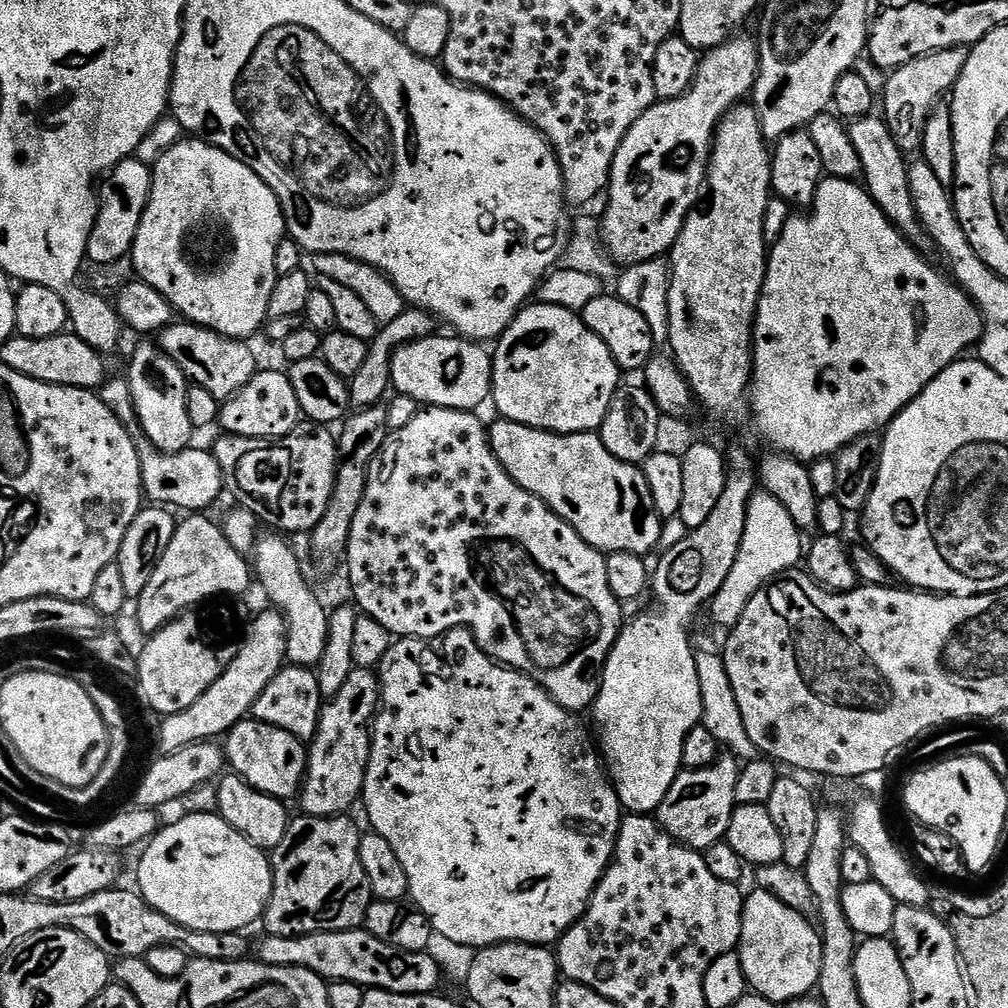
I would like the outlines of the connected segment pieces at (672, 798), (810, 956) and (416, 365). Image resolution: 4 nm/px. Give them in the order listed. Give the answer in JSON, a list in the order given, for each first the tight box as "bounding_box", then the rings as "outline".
[{"bounding_box":[658,754,741,850],"outline":[[[731,754],[721,755],[709,768],[681,771],[658,809],[661,828],[679,840],[685,848],[703,850],[727,837],[732,811],[737,808],[734,786],[738,786],[741,765]]]},{"bounding_box":[738,892,822,1005],"outline":[[[769,892],[747,893],[742,914],[738,955],[748,987],[773,1005],[787,1005],[809,995],[816,988],[822,970],[822,942],[817,925],[798,910],[778,902]]]},{"bounding_box":[391,334,492,412],"outline":[[[433,334],[413,344],[403,344],[392,356],[391,387],[397,388],[404,396],[417,400],[420,406],[430,408],[453,408],[459,412],[471,412],[479,409],[479,404],[488,404],[492,395],[492,358],[483,343],[457,338],[455,335],[439,336]]]}]

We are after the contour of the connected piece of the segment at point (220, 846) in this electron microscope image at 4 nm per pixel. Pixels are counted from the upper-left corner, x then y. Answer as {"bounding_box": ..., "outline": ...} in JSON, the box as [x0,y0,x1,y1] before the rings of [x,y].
{"bounding_box":[135,814,272,932],"outline":[[[194,814],[173,821],[173,824],[165,823],[139,853],[135,887],[144,901],[191,932],[248,930],[255,920],[257,923],[263,917],[272,893],[272,862],[265,849],[242,838],[219,814]]]}

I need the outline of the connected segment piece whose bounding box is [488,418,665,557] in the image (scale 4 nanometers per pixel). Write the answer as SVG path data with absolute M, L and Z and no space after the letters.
M503 418L497 421L496 425L491 425L488 441L506 474L510 474L515 484L534 494L553 512L558 513L588 545L605 554L629 552L642 557L660 548L660 535L665 521L660 519L654 498L650 498L650 486L646 486L643 471L637 465L614 458L596 432L575 432L563 436L561 432L544 432L541 428L522 426Z

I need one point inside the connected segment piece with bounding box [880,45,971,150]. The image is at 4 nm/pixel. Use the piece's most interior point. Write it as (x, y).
(911, 92)

